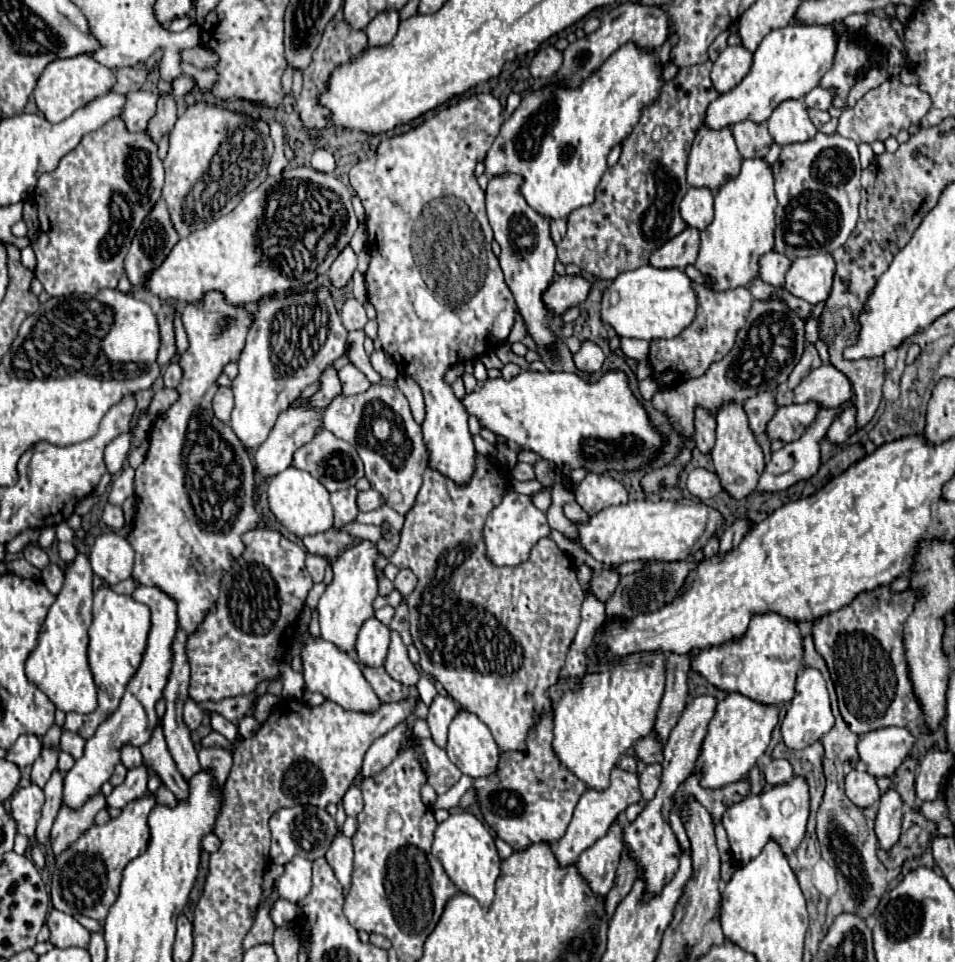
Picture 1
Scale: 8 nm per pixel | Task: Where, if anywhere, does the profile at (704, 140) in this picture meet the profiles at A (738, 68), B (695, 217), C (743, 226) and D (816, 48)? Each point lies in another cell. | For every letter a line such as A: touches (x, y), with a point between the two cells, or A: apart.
A: apart
B: touches (703, 185)
C: touches (729, 176)
D: touches (715, 128)

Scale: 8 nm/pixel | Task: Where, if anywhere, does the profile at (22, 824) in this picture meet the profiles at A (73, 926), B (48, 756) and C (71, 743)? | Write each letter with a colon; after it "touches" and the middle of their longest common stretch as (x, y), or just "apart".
A: apart
B: touches (37, 785)
C: apart

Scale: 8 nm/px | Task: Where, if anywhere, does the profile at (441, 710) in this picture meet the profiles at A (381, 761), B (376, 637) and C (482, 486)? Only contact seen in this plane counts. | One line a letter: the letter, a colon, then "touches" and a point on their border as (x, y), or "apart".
A: apart
B: apart
C: touches (454, 699)

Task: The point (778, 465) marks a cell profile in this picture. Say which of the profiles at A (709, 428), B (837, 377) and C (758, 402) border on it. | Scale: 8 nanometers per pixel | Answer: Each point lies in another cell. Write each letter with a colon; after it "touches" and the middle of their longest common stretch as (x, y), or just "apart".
A: apart
B: touches (831, 407)
C: apart

